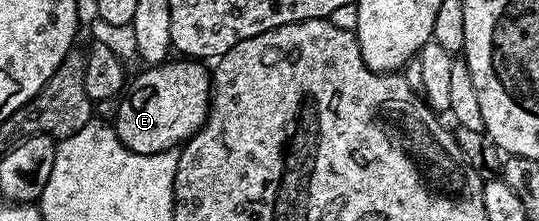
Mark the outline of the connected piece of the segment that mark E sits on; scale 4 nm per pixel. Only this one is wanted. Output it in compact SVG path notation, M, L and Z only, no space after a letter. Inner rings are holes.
M176 57L171 61L145 66L136 80L127 84L120 108L116 111L114 126L122 145L139 155L153 155L179 148L195 135L196 130L208 120L208 108L212 102L212 76L203 62L187 57Z

